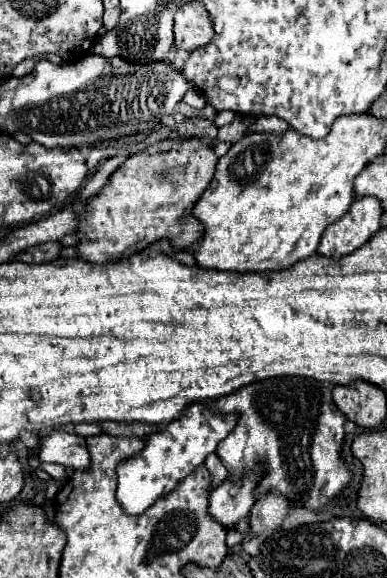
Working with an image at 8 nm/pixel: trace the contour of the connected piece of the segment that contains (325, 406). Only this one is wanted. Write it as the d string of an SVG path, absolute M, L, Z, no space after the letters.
M277 377L251 383L209 405L217 411L239 413L235 429L217 447L217 455L229 469L229 475L237 481L259 461L267 463L267 475L257 495L279 489L293 503L297 501L295 505L317 511L349 485L351 471L341 461L347 417L339 409L331 409L331 385L303 377Z

